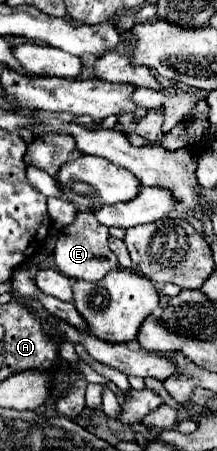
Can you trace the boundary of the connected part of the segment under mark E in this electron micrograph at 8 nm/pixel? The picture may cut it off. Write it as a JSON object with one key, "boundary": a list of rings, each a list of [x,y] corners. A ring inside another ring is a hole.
{"boundary":[[[79,212],[77,220],[71,226],[65,226],[57,238],[57,244],[53,250],[57,268],[69,278],[87,280],[87,282],[101,280],[107,272],[117,268],[117,256],[109,250],[107,238],[109,238],[109,228],[99,224],[93,212]]]}

